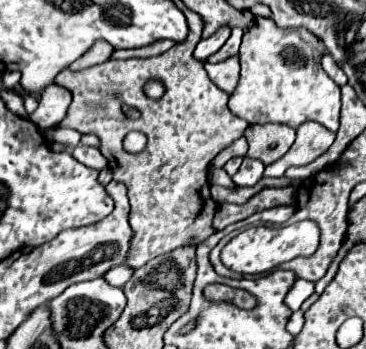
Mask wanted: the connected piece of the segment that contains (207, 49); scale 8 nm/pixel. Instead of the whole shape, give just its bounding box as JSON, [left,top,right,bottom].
[195,26,231,60]

